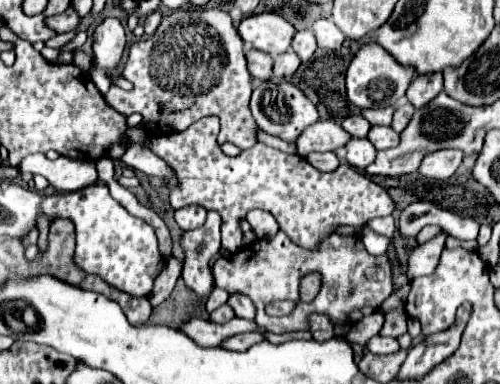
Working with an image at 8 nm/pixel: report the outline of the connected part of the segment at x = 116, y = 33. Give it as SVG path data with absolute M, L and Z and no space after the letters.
M106 18L102 24L94 28L92 34L92 52L94 60L88 70L92 82L96 88L106 94L108 88L112 86L112 74L120 66L124 46L126 46L126 36L124 36L124 26L116 18Z

